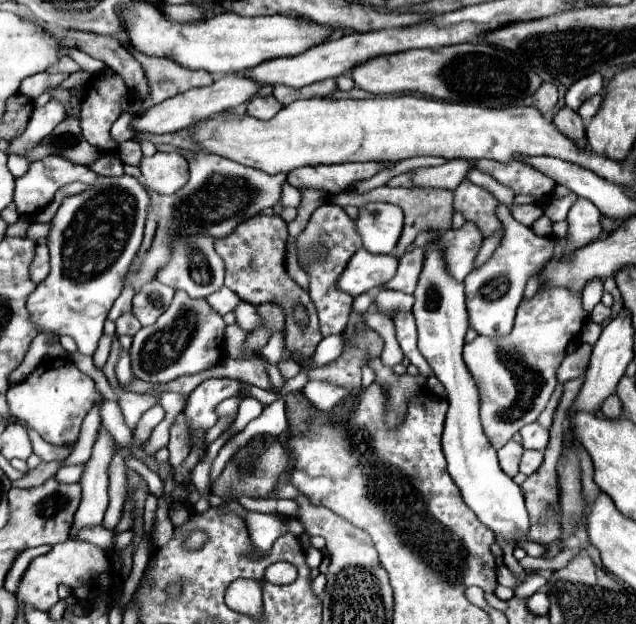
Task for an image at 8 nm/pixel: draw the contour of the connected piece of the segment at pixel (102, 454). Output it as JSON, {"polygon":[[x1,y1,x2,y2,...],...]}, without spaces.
{"polygon":[[101,426,97,432,97,438,95,438,95,444,93,444,91,458,87,460,83,476,79,480,81,490,83,490,83,498,81,498,79,510,75,514,71,534,75,534,83,526,101,524,103,514,109,506,107,468,111,464,115,448,117,448,115,438,111,436,111,432,105,426]]}

